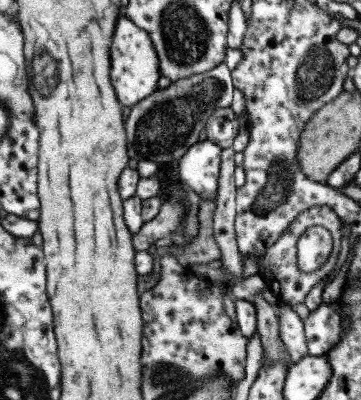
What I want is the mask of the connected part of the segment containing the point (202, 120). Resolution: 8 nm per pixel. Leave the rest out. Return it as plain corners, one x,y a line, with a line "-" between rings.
222,62
206,72
172,81
168,88
156,89
132,106
130,115
125,119
129,158
138,162
157,162
159,168
175,164
188,148
199,141
200,131
205,128
214,110
230,107
234,88
231,71

